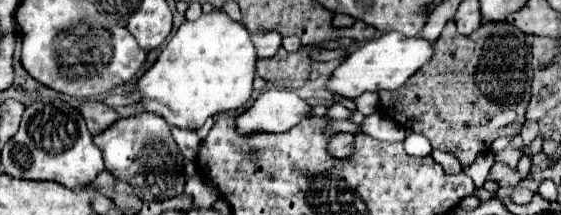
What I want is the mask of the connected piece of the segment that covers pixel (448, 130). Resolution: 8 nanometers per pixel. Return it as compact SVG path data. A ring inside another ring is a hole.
M450 20L436 40L432 60L396 92L378 92L380 110L400 126L428 136L434 148L456 154L466 168L478 154L486 152L496 138L520 134L532 96L534 70L530 50L530 38L508 22L484 24L470 36L462 36L454 20ZM458 58L472 58L478 82L474 76L466 80L466 72L462 72L466 66L462 66Z

